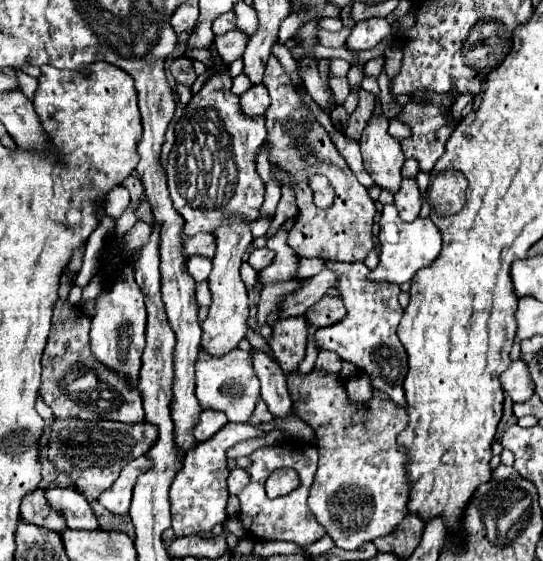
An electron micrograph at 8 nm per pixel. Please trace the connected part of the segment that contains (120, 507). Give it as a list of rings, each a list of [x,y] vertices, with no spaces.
[[[144,456],[128,462],[126,468],[122,468],[118,480],[112,484],[112,488],[100,494],[98,502],[112,514],[120,514],[120,516],[128,514],[130,500],[132,500],[132,488],[136,484],[136,478],[144,472],[144,468],[148,468],[148,460],[144,460]]]

